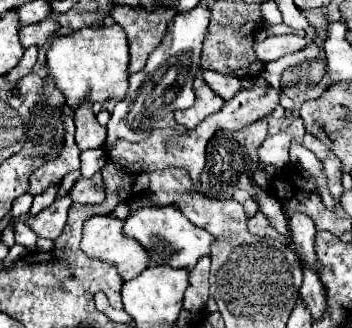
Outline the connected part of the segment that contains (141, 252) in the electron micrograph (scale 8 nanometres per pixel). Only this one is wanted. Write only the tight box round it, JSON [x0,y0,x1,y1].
[82,214,150,280]

